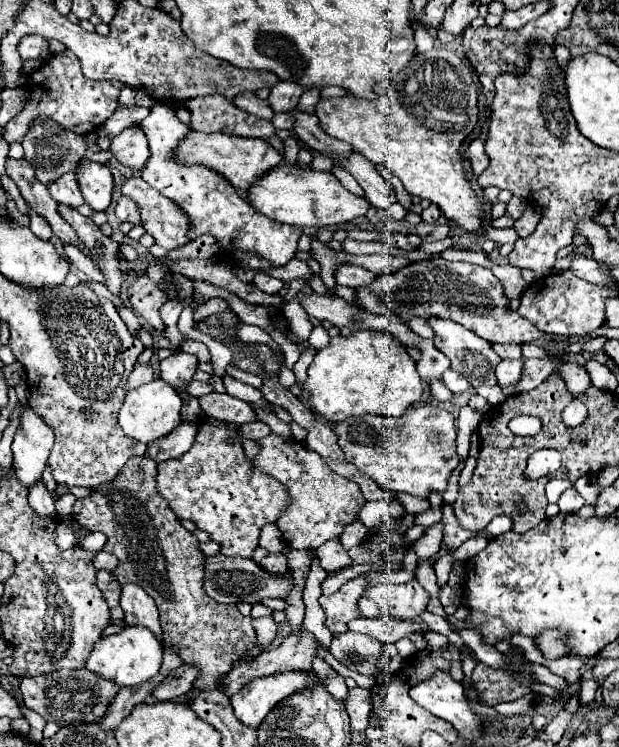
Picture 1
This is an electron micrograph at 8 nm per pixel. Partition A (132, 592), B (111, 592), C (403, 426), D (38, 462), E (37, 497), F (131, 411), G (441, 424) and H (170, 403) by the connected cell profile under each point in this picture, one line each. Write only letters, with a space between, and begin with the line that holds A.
A
B
C G
D
E
F H

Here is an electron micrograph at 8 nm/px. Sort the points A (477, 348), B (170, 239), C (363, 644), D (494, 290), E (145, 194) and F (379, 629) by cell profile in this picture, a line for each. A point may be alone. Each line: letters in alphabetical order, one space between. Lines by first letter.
A
B E
C
D
F

